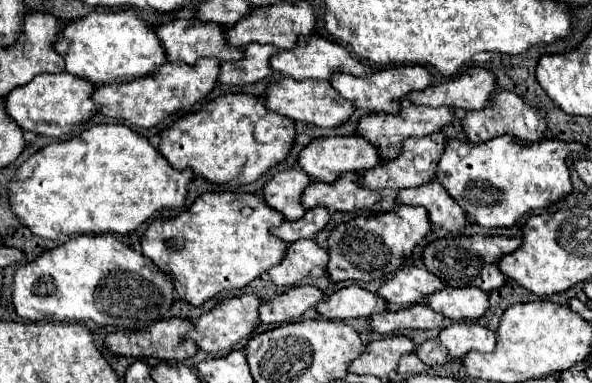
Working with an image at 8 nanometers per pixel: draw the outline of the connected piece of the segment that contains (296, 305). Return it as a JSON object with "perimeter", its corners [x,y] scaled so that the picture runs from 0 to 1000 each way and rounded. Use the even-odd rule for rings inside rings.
{"perimeter":[[[505,744],[488,755],[485,765],[448,786],[438,802],[441,817],[441,843],[495,843],[508,838],[515,812],[532,802],[539,786],[546,786],[546,760],[522,749],[522,744]]]}

